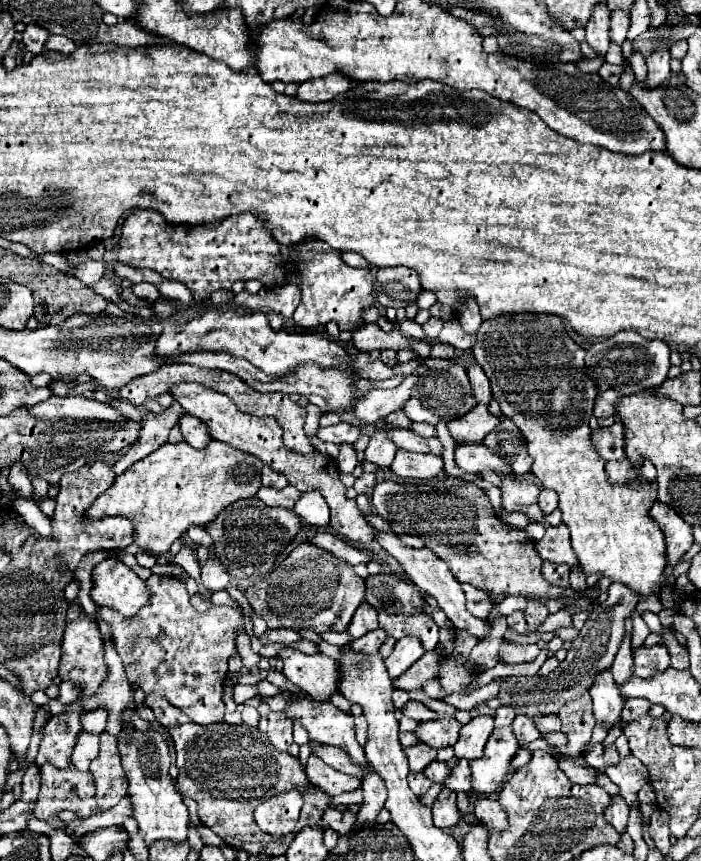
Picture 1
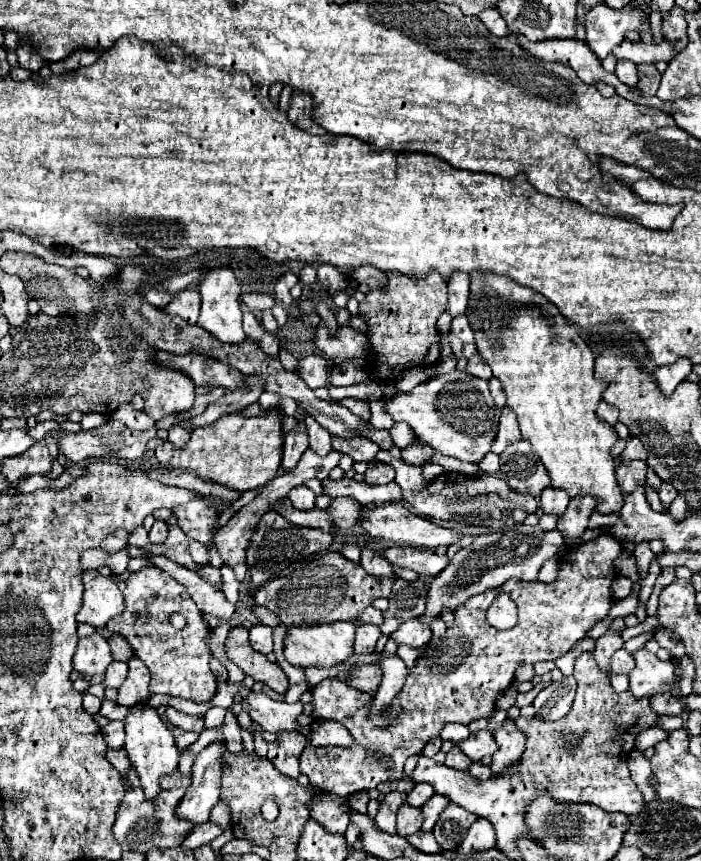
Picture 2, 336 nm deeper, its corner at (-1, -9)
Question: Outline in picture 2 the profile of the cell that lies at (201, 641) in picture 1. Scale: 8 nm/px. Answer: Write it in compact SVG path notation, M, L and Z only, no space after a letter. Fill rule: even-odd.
M149 565L131 573L123 597L125 611L107 623L107 631L123 635L133 647L135 655L149 667L149 691L189 699L195 703L209 703L217 691L217 679L209 667L213 659L213 653L207 645L209 627L187 589L169 573ZM171 613L183 613L187 625L183 629L175 629L169 623Z

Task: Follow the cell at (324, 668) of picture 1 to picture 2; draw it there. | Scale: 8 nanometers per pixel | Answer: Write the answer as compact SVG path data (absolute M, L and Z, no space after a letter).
M247 627L231 629L225 647L227 647L229 659L235 665L239 665L245 675L269 685L277 693L285 693L289 689L289 679L279 667L279 663L271 663L263 653L257 653L255 649L251 649Z

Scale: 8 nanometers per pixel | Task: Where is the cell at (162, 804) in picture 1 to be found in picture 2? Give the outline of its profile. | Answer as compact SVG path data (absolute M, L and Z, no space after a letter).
M153 707L133 709L125 719L125 731L127 731L125 751L129 755L131 765L135 767L137 775L139 775L139 783L143 787L145 799L155 799L159 795L159 791L161 791L159 779L163 775L171 775L171 773L177 771L177 763L179 763L181 751L175 745L175 735L163 723L163 719L157 715L157 711Z

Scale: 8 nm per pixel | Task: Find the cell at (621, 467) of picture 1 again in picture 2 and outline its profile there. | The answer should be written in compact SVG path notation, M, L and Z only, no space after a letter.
M629 437L627 439L627 447L623 449L623 453L619 455L623 459L623 463L631 463L631 461L637 461L637 459L647 459L647 451L643 447L643 443L637 439L637 437Z

